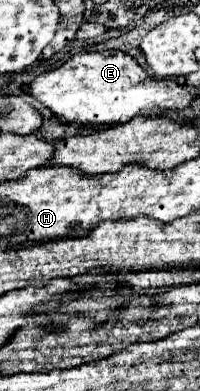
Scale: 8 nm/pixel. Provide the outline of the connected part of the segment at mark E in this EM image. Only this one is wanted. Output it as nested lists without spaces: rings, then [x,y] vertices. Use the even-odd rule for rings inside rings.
[[[99,51],[77,53],[59,69],[37,75],[29,85],[29,93],[49,107],[65,123],[81,125],[113,125],[127,123],[133,117],[159,117],[169,107],[172,80],[151,79],[147,71],[127,53]]]

